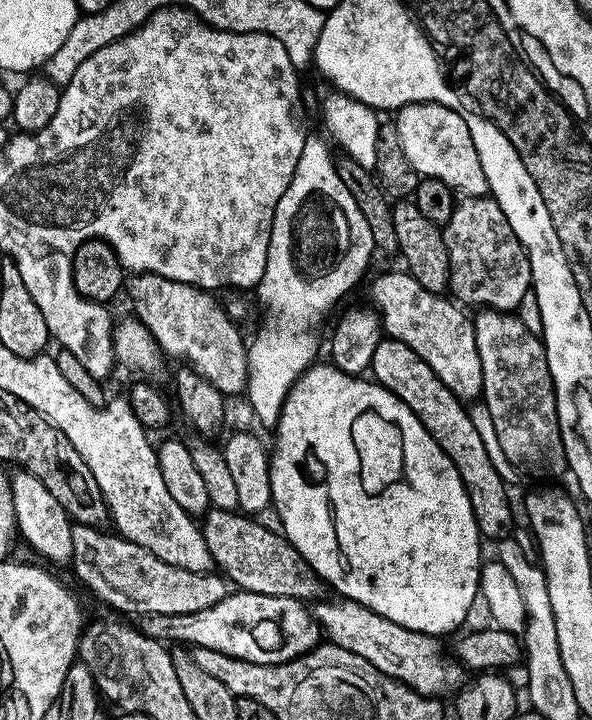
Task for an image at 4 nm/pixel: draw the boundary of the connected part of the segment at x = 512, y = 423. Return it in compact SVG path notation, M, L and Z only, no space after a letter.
M486 308L475 313L474 316L474 338L478 342L478 358L482 358L482 382L484 390L482 393L482 403L490 410L490 418L494 418L494 430L498 430L498 442L502 446L502 454L506 454L508 464L516 467L518 471L525 472L528 476L533 476L536 482L552 482L555 476L565 475L568 472L568 459L564 453L564 443L560 433L560 423L556 413L556 391L550 378L548 369L548 359L544 349L544 341L539 335L532 333L520 320L519 315L512 312L499 312L496 308Z

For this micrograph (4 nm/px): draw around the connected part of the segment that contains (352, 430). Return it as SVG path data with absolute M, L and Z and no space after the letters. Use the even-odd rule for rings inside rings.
M331 362L320 363L313 363L312 367L306 369L294 382L294 386L286 394L280 421L274 429L276 449L271 449L268 465L272 508L280 519L282 535L294 545L298 554L302 554L302 558L315 570L321 581L336 591L333 593L374 610L374 614L382 618L390 618L390 622L398 622L398 626L406 626L406 630L444 638L447 632L454 631L467 618L472 603L475 600L477 603L480 590L482 537L480 528L476 525L468 490L452 459L442 450L442 446L438 446L438 442L434 442L434 438L430 438L422 422L418 422L418 418L410 410L410 406L406 406L390 389L383 388L371 379L346 374Z

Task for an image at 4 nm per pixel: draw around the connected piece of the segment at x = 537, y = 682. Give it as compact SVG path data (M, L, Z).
M505 538L499 541L498 559L502 566L506 566L510 578L518 585L518 591L522 594L522 602L526 602L526 614L528 615L528 625L522 633L522 648L526 653L526 664L528 660L528 678L526 678L526 688L572 688L570 678L562 666L562 658L558 650L558 630L554 630L554 610L550 606L550 590L546 590L546 574L543 567L535 559L528 557L528 552L516 541L516 538Z

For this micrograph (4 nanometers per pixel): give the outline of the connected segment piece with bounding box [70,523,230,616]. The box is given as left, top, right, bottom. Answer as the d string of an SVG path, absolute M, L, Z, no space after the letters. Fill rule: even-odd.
M73 523L72 525L72 541L74 542L74 550L72 551L72 559L70 561L70 568L76 571L76 576L101 600L104 604L109 604L112 608L117 608L120 612L132 612L136 616L144 614L170 614L170 615L180 615L180 614L194 614L196 611L207 610L210 606L215 606L222 599L226 598L228 593L230 593L230 584L223 575L220 574L205 574L202 572L191 572L190 570L182 570L178 566L170 566L166 562L162 562L162 558L158 558L154 554L150 554L150 550L146 550L142 546L138 546L134 542L123 538L115 538L116 540L111 540L110 537L104 533L104 530L100 528L91 528L88 524L78 524Z

